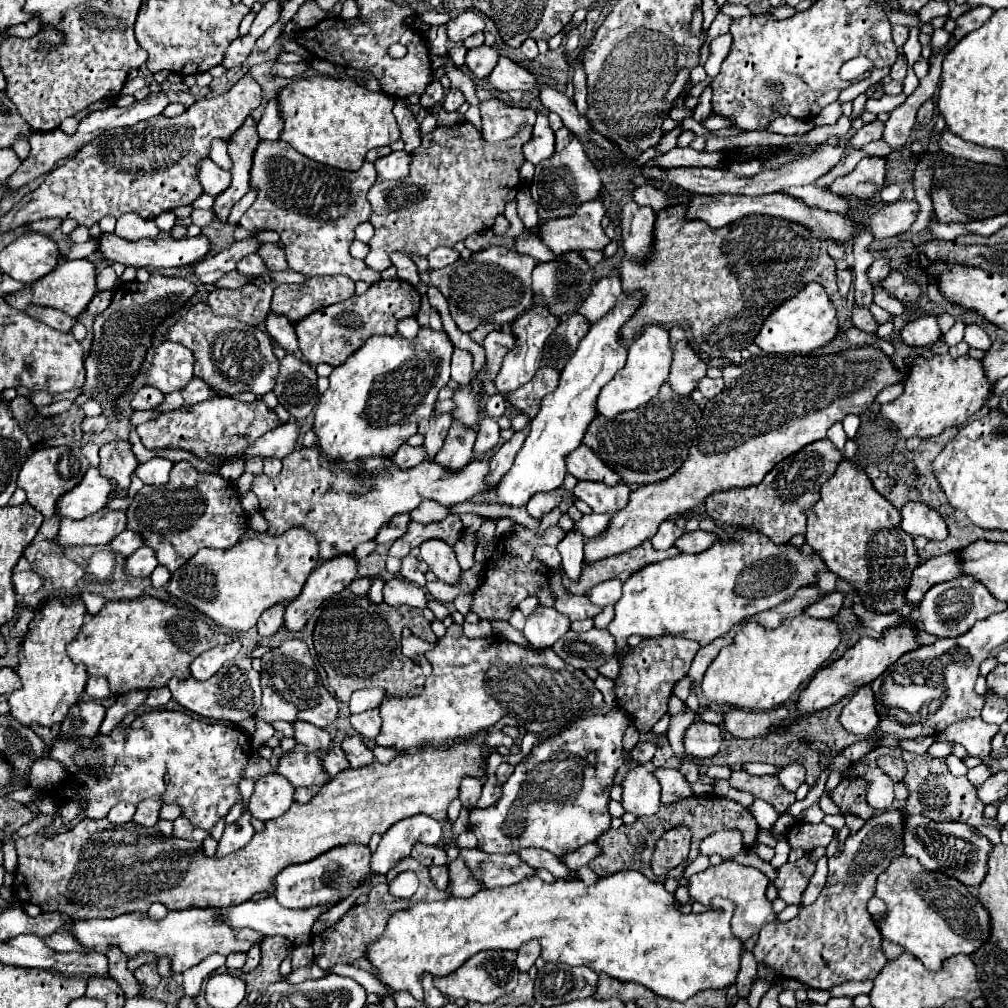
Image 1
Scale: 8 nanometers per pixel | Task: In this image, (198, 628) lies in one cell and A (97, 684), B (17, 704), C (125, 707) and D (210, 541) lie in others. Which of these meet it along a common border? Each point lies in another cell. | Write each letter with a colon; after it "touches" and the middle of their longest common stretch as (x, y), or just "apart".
A: touches (106, 679)
B: touches (71, 641)
C: touches (131, 691)
D: apart

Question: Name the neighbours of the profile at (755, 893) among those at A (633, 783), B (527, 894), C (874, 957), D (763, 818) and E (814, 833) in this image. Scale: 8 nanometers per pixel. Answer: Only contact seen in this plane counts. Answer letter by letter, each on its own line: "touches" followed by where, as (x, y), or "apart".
A: apart
B: touches (731, 917)
C: touches (764, 924)
D: apart
E: apart

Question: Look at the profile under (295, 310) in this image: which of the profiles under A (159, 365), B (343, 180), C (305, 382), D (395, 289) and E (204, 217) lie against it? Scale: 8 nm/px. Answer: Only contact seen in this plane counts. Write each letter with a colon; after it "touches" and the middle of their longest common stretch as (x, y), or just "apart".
A: apart
B: touches (334, 274)
C: apart
D: touches (323, 307)
E: apart

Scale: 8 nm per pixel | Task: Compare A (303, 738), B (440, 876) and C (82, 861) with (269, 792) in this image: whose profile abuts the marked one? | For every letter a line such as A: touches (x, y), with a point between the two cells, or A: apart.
A: apart
B: apart
C: touches (280, 815)

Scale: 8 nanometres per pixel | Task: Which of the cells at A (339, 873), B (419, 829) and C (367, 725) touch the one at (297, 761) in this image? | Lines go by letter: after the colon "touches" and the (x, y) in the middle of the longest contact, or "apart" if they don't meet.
A: apart
B: apart
C: apart

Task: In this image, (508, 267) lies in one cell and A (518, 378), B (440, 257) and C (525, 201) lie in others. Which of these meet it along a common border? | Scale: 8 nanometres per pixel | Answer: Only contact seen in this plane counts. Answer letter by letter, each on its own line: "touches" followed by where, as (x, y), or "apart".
A: touches (522, 314)
B: touches (446, 266)
C: apart

